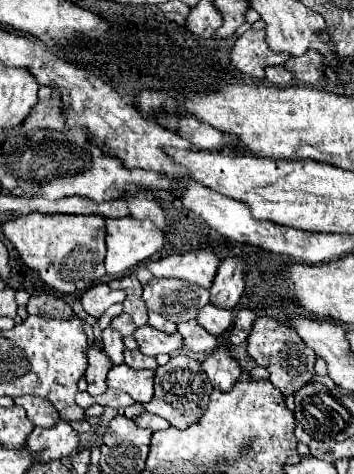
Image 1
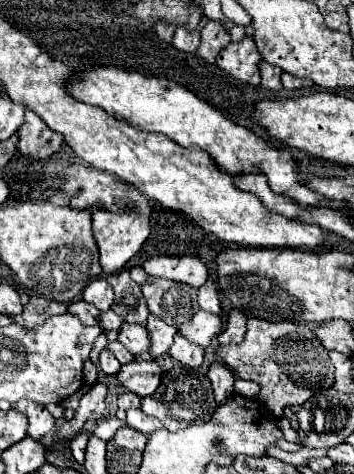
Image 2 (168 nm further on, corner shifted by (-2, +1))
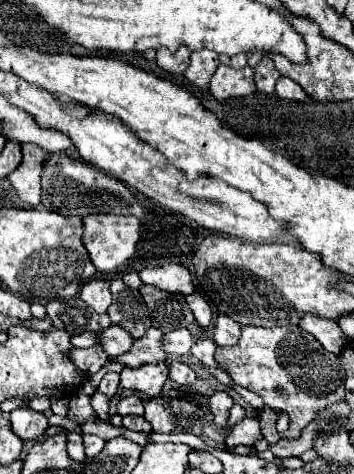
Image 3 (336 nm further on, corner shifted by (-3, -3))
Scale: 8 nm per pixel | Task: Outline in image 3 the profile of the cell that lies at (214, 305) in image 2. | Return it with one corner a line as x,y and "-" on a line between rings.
196,292
194,294
188,294
186,296
186,302
188,302
188,306
190,306
190,310
192,310
194,318
196,318
196,322
200,326
208,328
210,326
210,320
212,320
212,310
210,310
208,302
200,294
196,294

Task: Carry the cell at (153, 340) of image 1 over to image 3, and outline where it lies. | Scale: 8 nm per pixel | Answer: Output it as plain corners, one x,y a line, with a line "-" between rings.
108,326
108,330
100,330
98,338
100,338
102,350
108,356
124,354
134,344
134,340
130,338
130,334
126,334
126,330
122,330
120,326

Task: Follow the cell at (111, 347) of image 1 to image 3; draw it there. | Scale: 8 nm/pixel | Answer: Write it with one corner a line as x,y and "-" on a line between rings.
108,372
108,374
102,378
102,382
100,382
100,386
98,386
98,392
106,394
108,398
114,398
116,392
118,392
118,384
120,384
118,374
116,374
116,372

